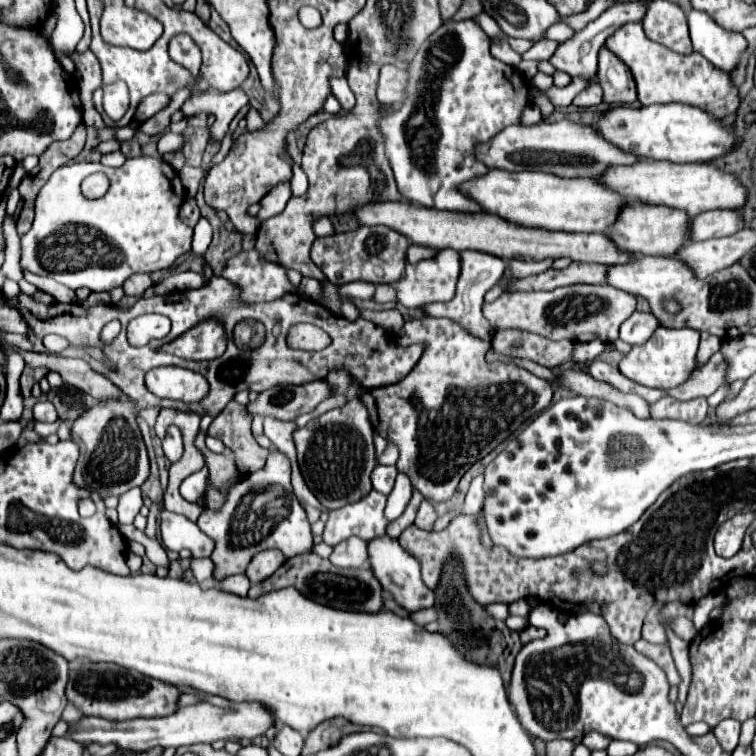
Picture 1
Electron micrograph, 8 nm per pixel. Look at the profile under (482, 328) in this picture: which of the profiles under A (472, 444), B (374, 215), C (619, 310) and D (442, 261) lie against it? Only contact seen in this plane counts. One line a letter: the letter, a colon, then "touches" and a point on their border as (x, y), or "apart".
A: touches (460, 326)
B: touches (483, 251)
C: touches (486, 319)
D: touches (455, 286)

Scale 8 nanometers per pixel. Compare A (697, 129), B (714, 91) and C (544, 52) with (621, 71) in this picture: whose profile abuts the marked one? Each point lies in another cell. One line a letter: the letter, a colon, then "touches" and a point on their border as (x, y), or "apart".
A: touches (624, 104)
B: touches (627, 67)
C: apart

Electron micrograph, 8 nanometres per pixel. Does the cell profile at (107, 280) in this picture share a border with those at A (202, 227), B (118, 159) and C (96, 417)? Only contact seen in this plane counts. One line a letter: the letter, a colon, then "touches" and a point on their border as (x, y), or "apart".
A: touches (192, 239)
B: touches (112, 166)
C: apart

